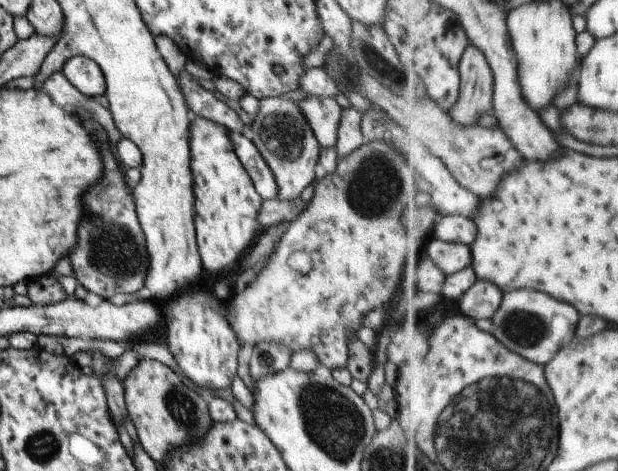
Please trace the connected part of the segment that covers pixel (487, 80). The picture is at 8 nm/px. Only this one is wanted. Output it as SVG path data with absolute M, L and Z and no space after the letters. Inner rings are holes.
M470 44L463 53L461 64L461 99L450 111L451 116L458 122L467 126L480 125L481 119L492 112L493 95L496 79L489 59L478 46Z

